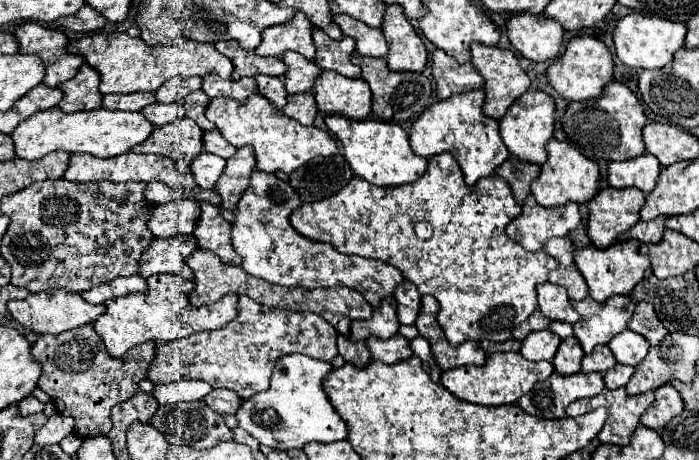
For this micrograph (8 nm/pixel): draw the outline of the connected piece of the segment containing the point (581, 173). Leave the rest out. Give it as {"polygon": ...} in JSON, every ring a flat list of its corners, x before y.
{"polygon":[[550,140,546,144,548,160,542,164,540,176,532,184,532,194,540,206,562,206,566,202,586,204,600,190,600,170,598,164,582,156,572,144]]}

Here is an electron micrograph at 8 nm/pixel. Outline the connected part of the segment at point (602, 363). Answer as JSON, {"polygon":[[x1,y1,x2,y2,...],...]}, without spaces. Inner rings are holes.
{"polygon":[[598,346,598,348,594,348,592,354,586,354,582,358,582,372,584,374,590,374,590,372,604,374,606,370,614,368,614,364,616,364,616,360,614,360,610,348,608,346]]}

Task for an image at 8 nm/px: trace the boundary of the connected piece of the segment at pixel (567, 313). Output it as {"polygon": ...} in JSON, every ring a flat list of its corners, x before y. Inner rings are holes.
{"polygon":[[546,282,536,288,536,296,538,296,538,310,546,318,570,322,570,324,578,322,578,312,572,308,570,298,566,294,566,288]]}

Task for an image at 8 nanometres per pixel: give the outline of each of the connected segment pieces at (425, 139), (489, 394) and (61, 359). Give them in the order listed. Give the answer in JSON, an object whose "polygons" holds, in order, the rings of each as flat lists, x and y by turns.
{"polygons":[[[470,90,428,106,426,112,422,112,422,116,412,124,408,136,412,150,422,158,450,152,458,160,464,174,464,182,468,186,474,186,484,176,492,176,494,170,508,158,508,152,506,146,502,144,498,122,482,112,482,104,484,92]],[[496,352,490,354,484,366,462,366,462,368,450,368,442,372,440,384,452,392,456,398,472,404,482,406,502,406,502,404,516,404,520,396,530,392,530,388,546,380,554,372,552,362,530,362,520,352]],[[92,324,62,332,58,336,40,336,40,340,32,346,32,358,42,364,38,388,52,398,62,416,74,418,76,436,92,438,106,434,106,430,110,430,110,410,114,404,134,396,138,382,146,378,154,358,154,348,154,342,144,342,130,348,120,358,110,358]]]}

